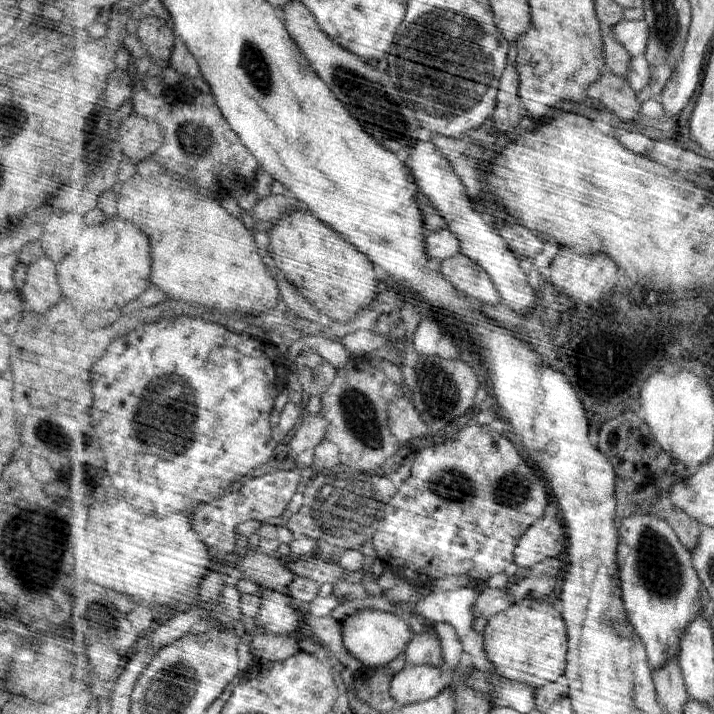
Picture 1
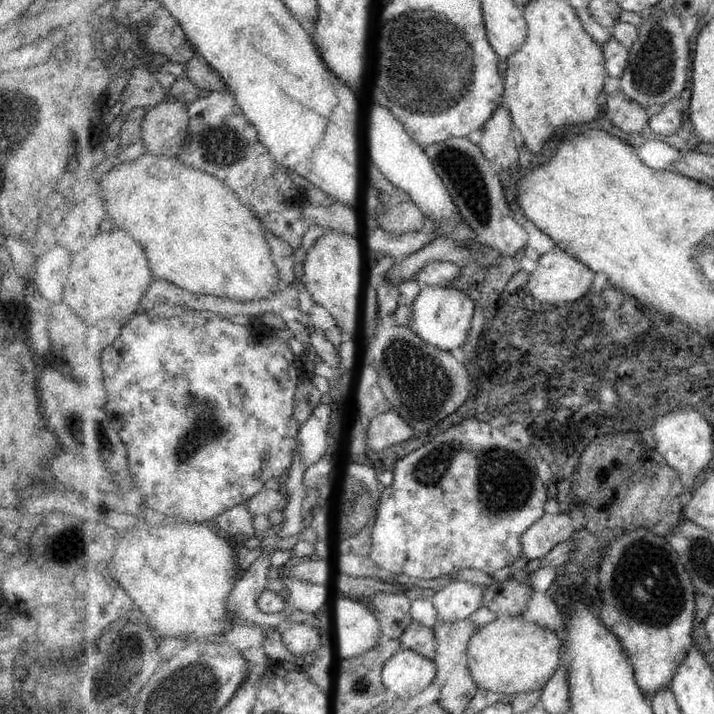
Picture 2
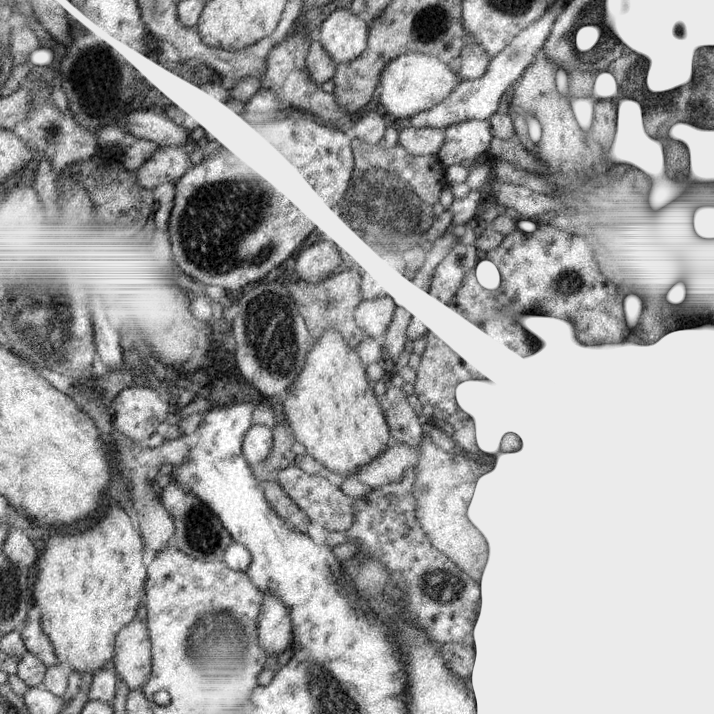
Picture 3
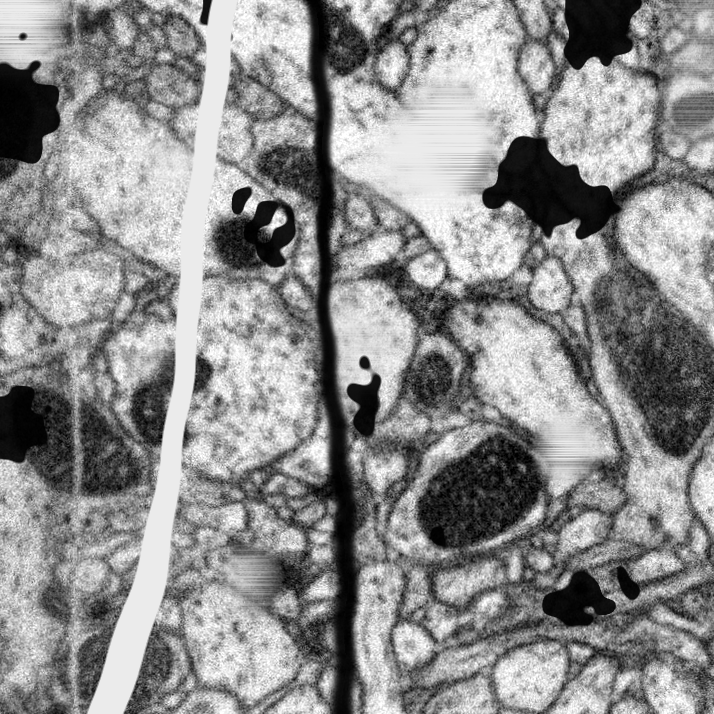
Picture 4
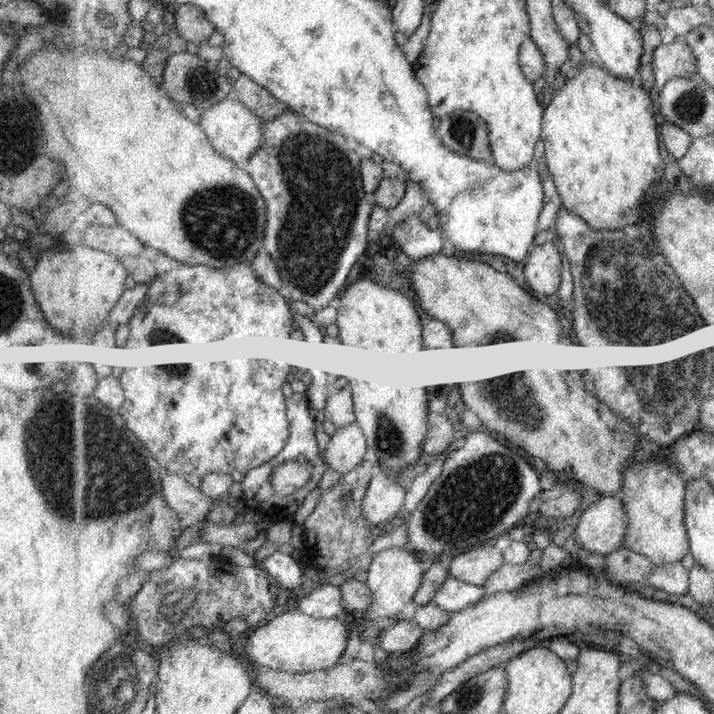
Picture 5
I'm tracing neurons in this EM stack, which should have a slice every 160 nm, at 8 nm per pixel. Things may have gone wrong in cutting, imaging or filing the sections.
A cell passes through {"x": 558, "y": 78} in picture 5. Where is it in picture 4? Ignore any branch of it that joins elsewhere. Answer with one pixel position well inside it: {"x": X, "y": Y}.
{"x": 540, "y": 22}

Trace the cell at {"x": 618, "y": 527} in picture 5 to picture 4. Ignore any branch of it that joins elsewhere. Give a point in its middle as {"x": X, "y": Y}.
{"x": 590, "y": 528}

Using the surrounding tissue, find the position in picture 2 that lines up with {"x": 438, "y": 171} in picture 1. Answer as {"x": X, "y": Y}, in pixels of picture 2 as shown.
{"x": 420, "y": 170}

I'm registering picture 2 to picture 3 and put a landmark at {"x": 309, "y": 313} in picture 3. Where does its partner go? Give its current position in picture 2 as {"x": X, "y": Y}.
{"x": 385, "y": 402}

